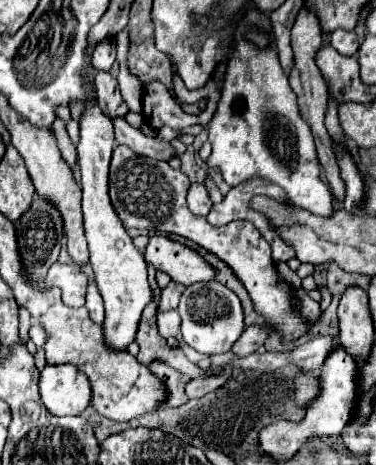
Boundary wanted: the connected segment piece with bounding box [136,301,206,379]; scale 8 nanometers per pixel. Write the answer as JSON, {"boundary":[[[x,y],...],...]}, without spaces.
{"boundary":[[[150,301],[142,313],[140,327],[136,333],[136,341],[140,345],[140,353],[136,355],[136,359],[146,367],[150,367],[154,361],[166,363],[166,365],[174,367],[176,371],[188,375],[190,379],[204,375],[206,371],[202,371],[198,365],[190,363],[178,347],[170,347],[162,339],[162,335],[158,333],[158,325],[156,325],[156,313],[158,313],[156,307],[158,307],[158,303]]]}

